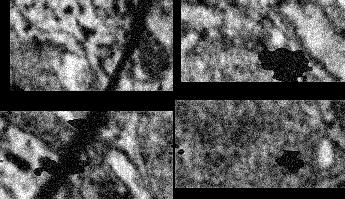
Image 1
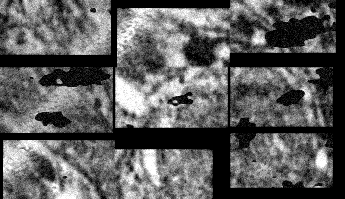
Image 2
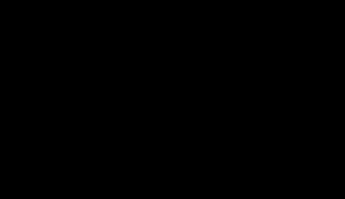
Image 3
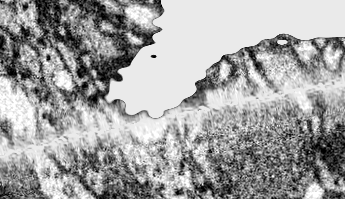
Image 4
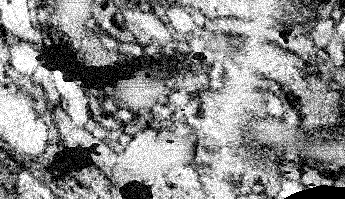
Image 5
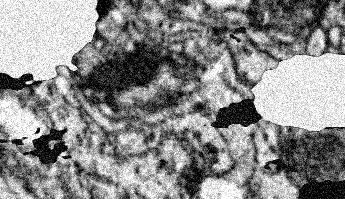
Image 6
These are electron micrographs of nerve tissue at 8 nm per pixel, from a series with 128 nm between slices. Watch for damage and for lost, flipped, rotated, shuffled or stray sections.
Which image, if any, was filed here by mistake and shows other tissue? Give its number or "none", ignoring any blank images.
none

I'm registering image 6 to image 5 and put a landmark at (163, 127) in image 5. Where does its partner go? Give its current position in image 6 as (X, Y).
(167, 120)

